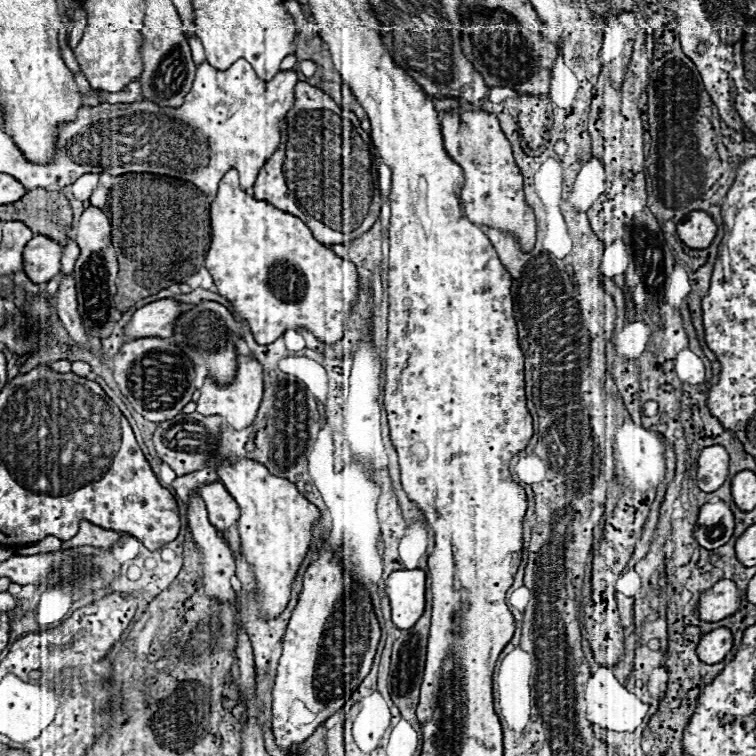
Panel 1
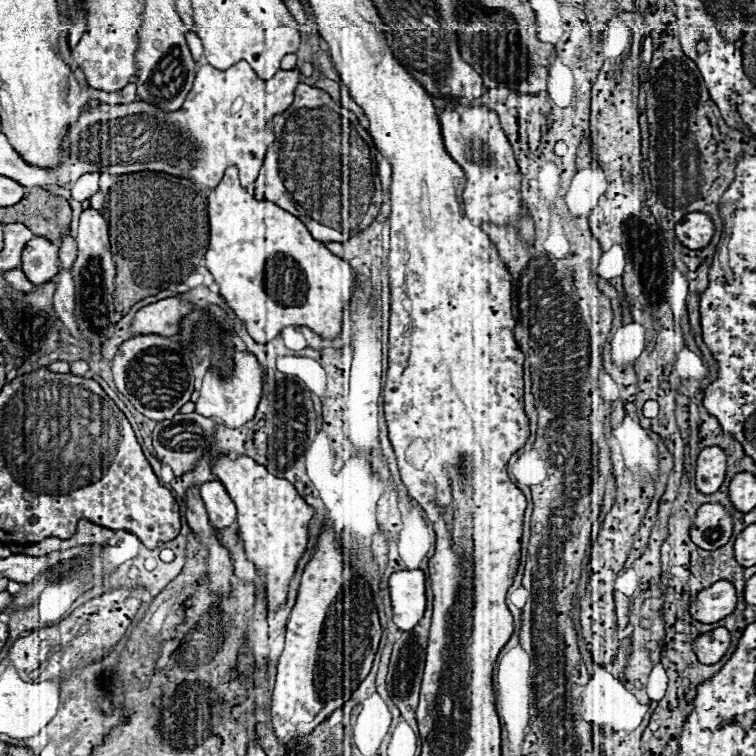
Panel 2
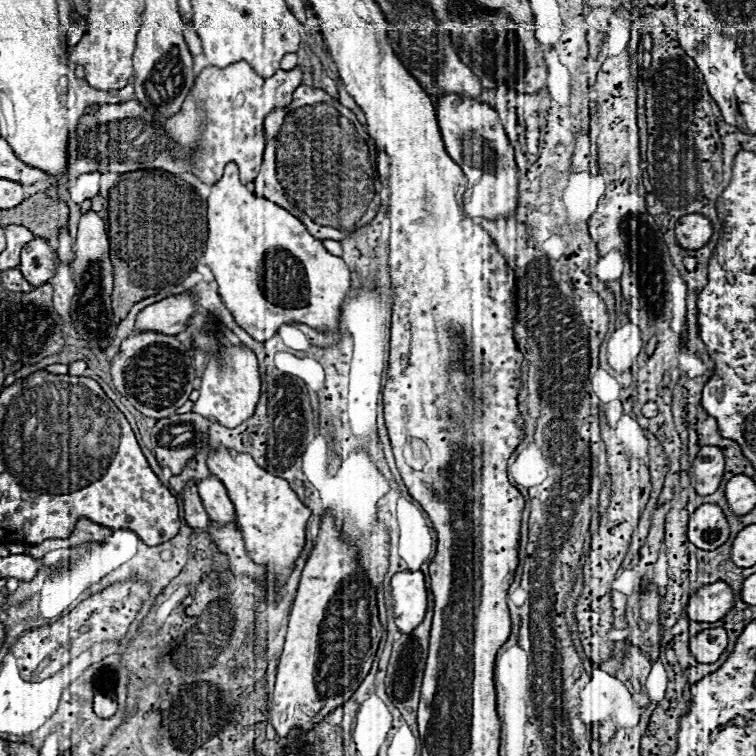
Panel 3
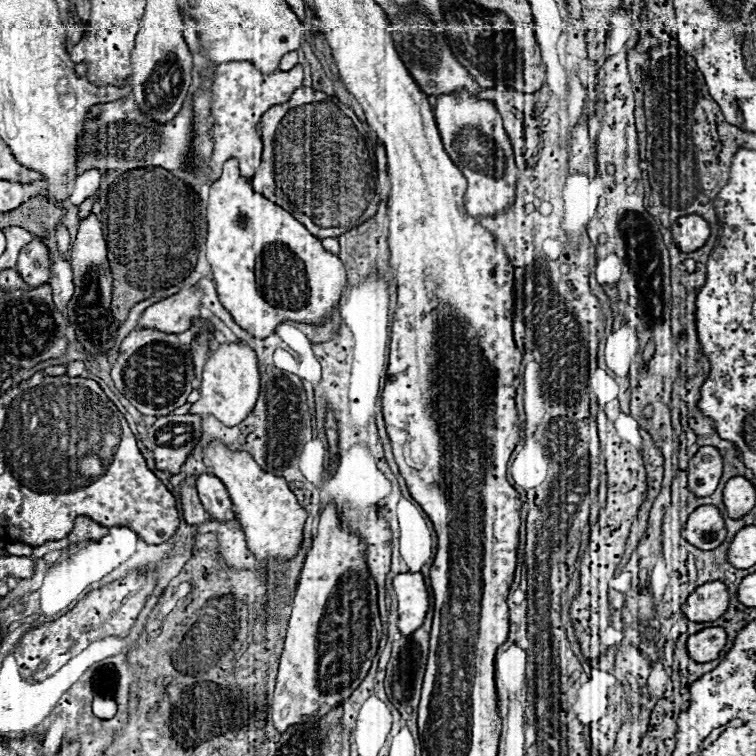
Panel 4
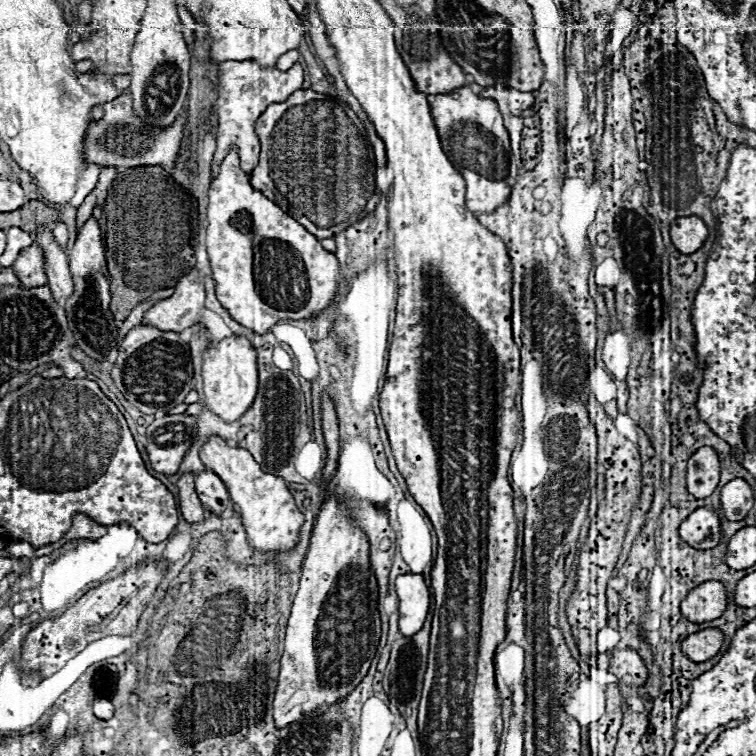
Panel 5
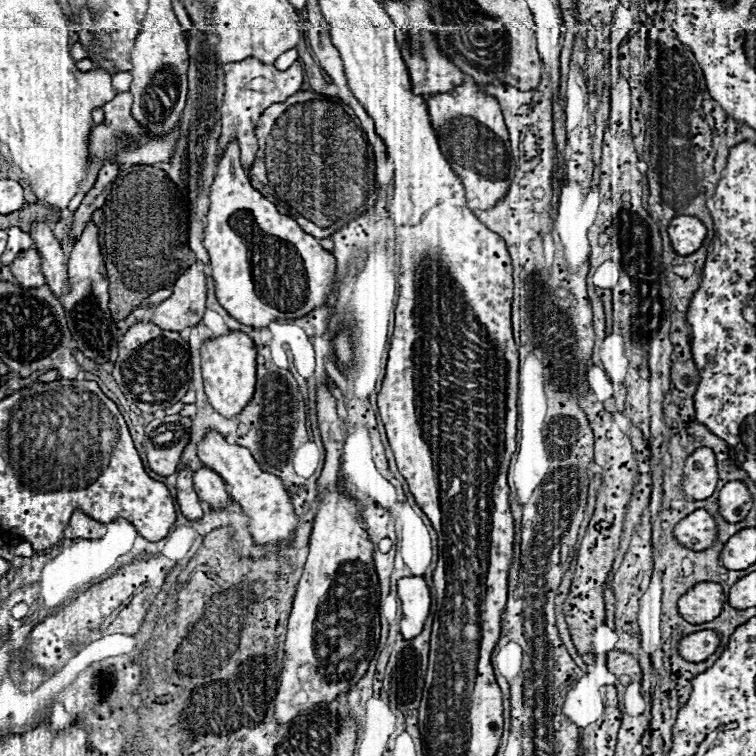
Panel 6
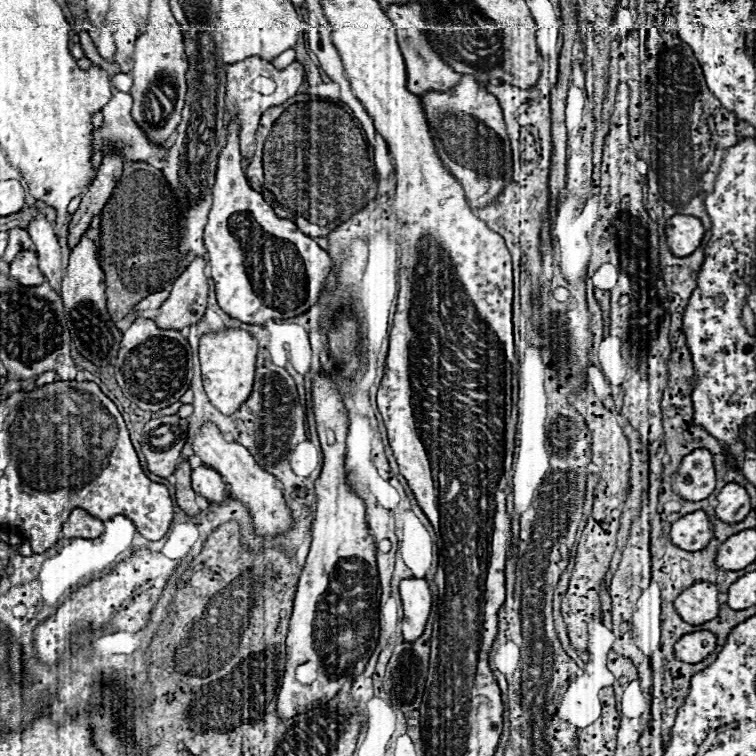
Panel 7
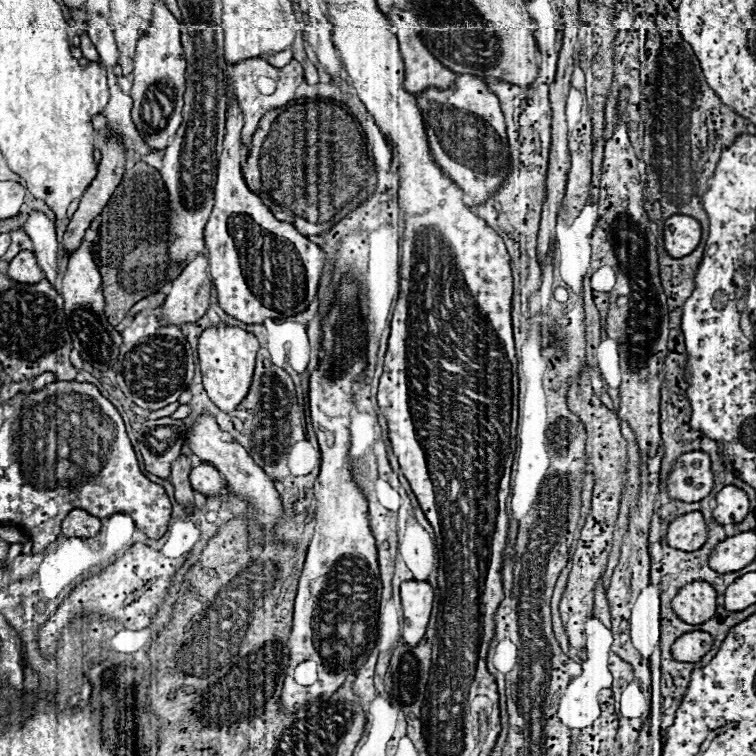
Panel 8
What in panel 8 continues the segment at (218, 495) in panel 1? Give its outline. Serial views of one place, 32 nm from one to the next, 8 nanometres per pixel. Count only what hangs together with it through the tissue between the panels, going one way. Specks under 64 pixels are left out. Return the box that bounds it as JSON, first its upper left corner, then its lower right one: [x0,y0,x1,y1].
[190,462,224,496]

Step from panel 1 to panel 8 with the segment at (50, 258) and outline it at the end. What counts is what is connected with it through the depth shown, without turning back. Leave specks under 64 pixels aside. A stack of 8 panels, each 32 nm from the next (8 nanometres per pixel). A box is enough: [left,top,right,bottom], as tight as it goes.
[8,250,42,284]

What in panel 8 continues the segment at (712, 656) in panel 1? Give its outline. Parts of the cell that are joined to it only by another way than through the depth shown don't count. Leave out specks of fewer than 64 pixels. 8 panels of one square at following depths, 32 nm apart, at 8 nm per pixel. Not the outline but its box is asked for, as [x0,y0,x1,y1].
[672,632,712,662]

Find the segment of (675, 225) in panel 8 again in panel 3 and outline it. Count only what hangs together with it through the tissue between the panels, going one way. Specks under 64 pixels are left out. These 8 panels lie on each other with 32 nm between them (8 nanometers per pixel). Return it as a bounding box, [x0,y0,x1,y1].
[674,214,712,250]

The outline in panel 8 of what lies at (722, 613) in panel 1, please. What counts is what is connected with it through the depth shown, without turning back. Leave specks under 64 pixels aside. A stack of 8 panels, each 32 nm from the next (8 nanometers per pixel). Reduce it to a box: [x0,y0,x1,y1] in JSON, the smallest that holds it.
[672,582,716,624]

